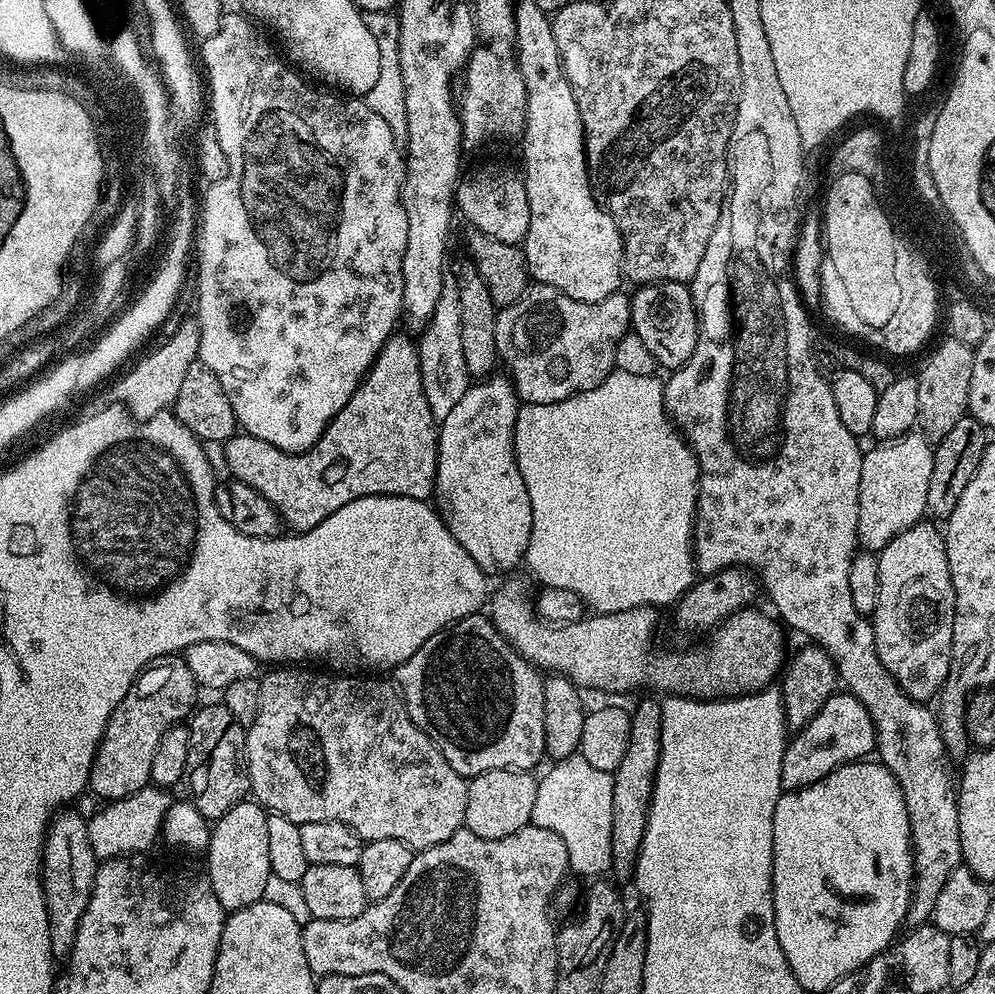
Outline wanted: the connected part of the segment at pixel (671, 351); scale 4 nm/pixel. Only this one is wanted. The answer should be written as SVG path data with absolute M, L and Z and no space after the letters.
M663 280L661 284L646 284L637 287L635 291L636 293L631 293L630 296L632 305L631 331L636 332L638 338L642 338L643 344L650 349L650 354L654 354L656 363L661 369L681 368L694 354L700 333L700 321L696 319L696 303L692 301L691 287L687 283L679 284Z

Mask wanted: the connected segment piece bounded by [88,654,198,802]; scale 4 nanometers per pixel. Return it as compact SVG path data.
M183 655L159 656L147 668L142 669L130 686L126 698L122 698L122 702L118 702L118 706L110 714L110 722L106 722L102 742L98 746L90 770L88 779L90 792L101 796L101 801L111 802L149 787L150 762L154 762L154 750L158 750L158 742L162 742L162 736L169 726L187 721L191 717L198 704L196 692L198 693L196 679L190 672L190 666L186 666Z

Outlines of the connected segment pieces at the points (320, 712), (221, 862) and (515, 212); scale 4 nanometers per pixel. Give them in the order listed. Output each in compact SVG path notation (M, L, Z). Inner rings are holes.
M276 666L262 676L260 689L262 690L262 702L258 710L258 718L254 718L252 724L246 728L246 767L248 770L248 782L253 797L269 813L290 818L295 824L306 822L326 822L337 820L346 826L350 826L359 834L360 839L367 842L381 840L382 838L394 838L398 842L408 845L413 850L423 850L430 846L438 846L438 842L446 842L464 827L466 818L466 794L468 793L468 780L446 762L442 750L428 737L424 729L418 727L408 713L404 704L404 697L400 695L397 685L391 679L376 680L372 674L351 674L352 676L331 676L331 671L311 672L308 666Z
M245 798L239 804L235 804L221 820L211 825L206 849L208 855L206 875L225 913L231 914L246 906L254 906L254 902L264 899L264 891L270 887L273 874L270 866L270 838L266 834L268 817L269 813L255 799Z
M484 168L457 183L454 204L471 227L498 242L523 245L530 226L530 198L526 198L523 175L512 168Z

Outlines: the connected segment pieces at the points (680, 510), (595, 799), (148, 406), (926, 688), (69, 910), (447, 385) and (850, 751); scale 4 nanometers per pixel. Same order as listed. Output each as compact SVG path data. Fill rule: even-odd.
M614 370L601 384L594 386L594 390L579 392L549 404L524 404L516 419L512 448L516 452L518 470L522 474L522 482L526 482L532 507L526 568L528 564L529 570L541 580L544 588L574 590L574 594L578 594L578 598L582 598L585 605L596 614L661 606L660 604L675 605L698 576L692 555L692 529L700 485L700 467L692 453L691 444L680 435L664 408L664 384L658 381L656 376L626 374Z
M579 754L568 756L565 760L557 760L551 765L553 768L543 777L539 777L534 794L534 810L531 823L542 826L542 830L554 830L562 842L566 842L568 866L573 873L588 878L600 878L612 866L612 847L610 846L610 830L614 822L614 782L612 773L597 770L590 766L586 758Z
M199 319L184 320L180 329L165 342L161 348L144 356L116 384L117 401L122 402L137 420L149 420L160 412L167 412L178 398L178 389L186 379L186 370L197 363L200 354L200 322Z
M928 523L902 530L879 552L878 606L870 617L880 661L900 689L921 702L931 701L948 677L956 613L944 537L935 523Z
M61 810L52 817L44 838L44 859L42 861L42 879L44 897L48 907L50 922L50 946L56 958L66 958L72 949L74 934L94 886L98 861L94 846L90 846L88 820L72 810Z
M452 282L442 286L442 298L434 306L434 314L429 318L418 336L420 349L420 369L422 370L422 390L437 422L445 420L450 410L458 406L462 394L466 394L470 377L466 370L466 358L462 354L462 317L460 313L459 290Z
M834 694L810 718L810 722L804 728L799 729L789 739L782 758L782 789L786 792L793 792L799 788L810 786L826 774L830 774L841 764L851 764L865 759L867 752L871 753L876 746L876 731L874 722L858 702L858 698L851 694Z

